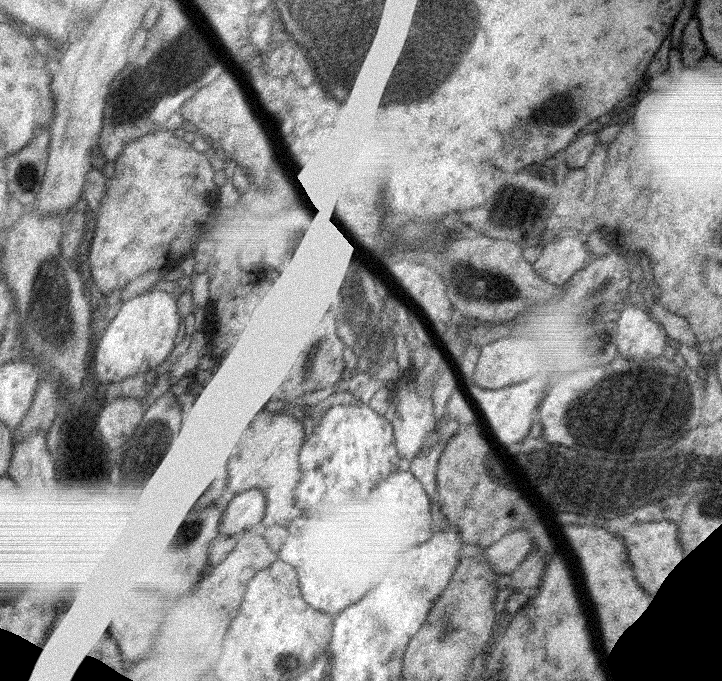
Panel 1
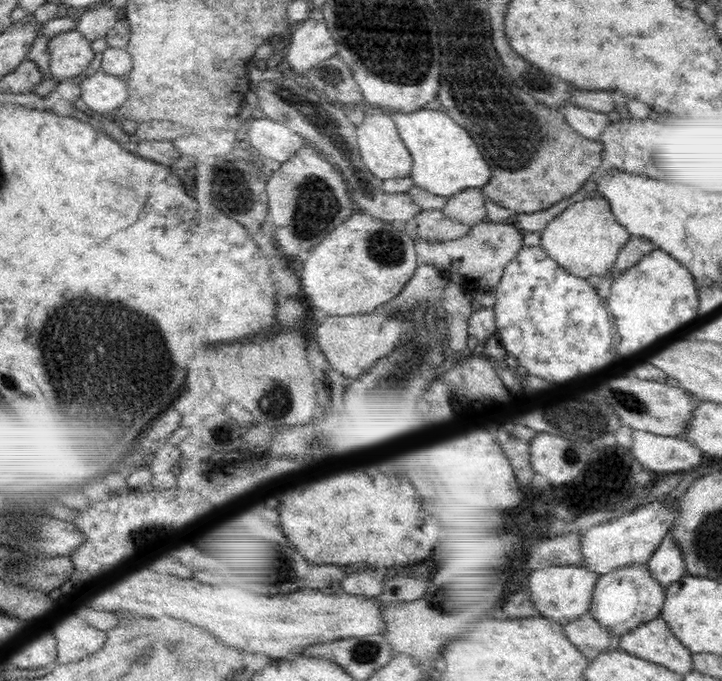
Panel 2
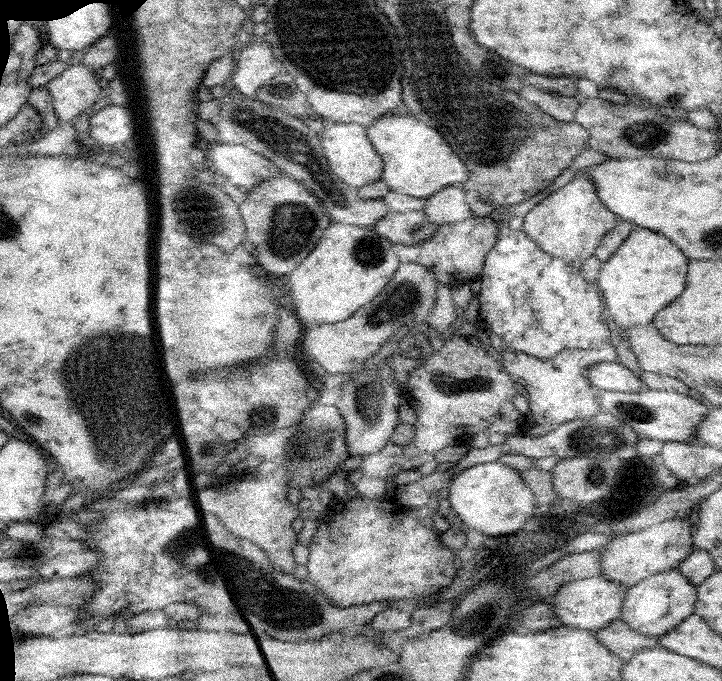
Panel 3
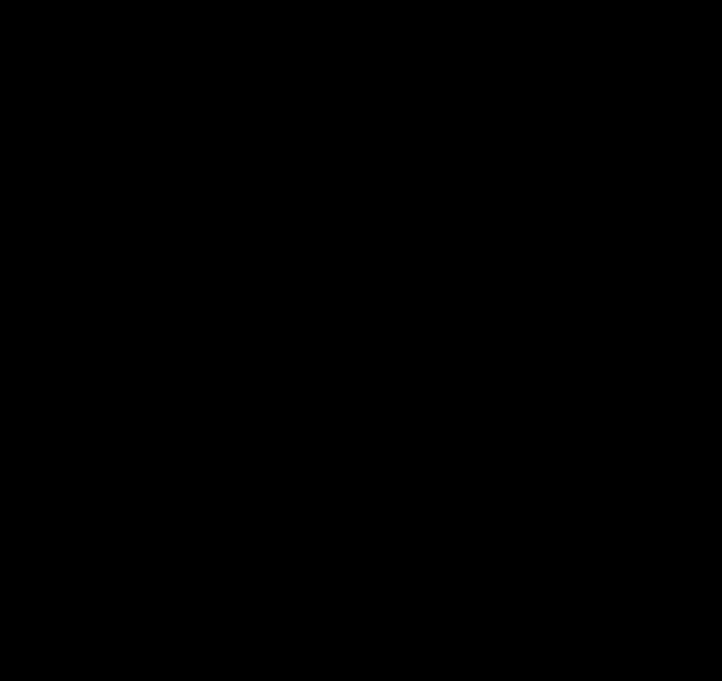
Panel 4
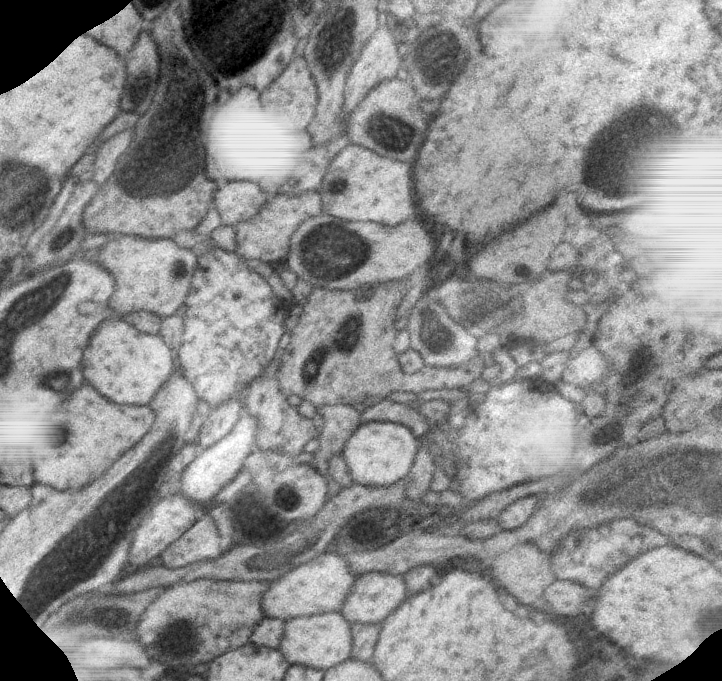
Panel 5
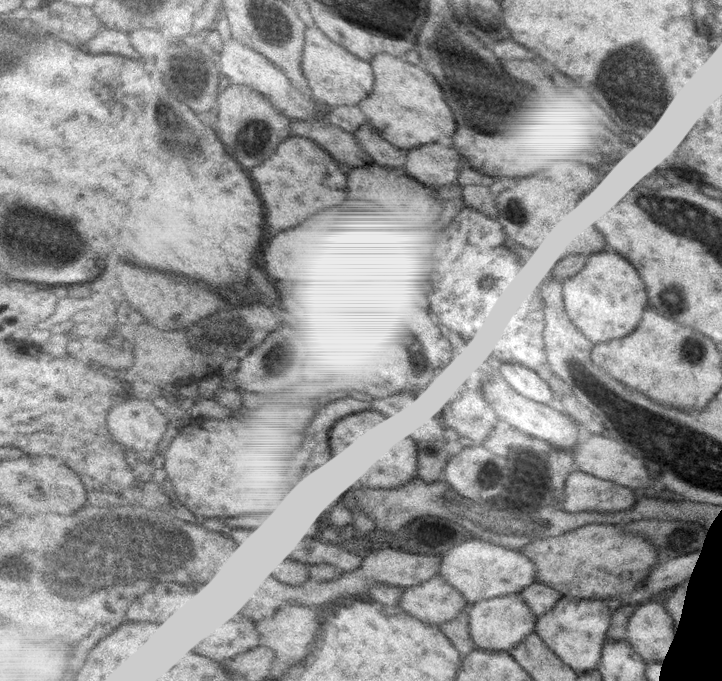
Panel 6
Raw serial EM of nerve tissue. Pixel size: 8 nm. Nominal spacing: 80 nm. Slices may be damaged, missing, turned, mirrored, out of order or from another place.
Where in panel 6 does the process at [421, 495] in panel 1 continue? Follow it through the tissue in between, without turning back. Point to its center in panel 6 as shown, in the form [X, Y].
[539, 210]

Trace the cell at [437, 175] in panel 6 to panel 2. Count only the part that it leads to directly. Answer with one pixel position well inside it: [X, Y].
[473, 207]

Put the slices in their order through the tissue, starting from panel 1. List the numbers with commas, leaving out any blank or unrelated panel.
1, 2, 3, 5, 6

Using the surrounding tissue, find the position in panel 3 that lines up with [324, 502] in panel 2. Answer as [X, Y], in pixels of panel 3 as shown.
[350, 549]

